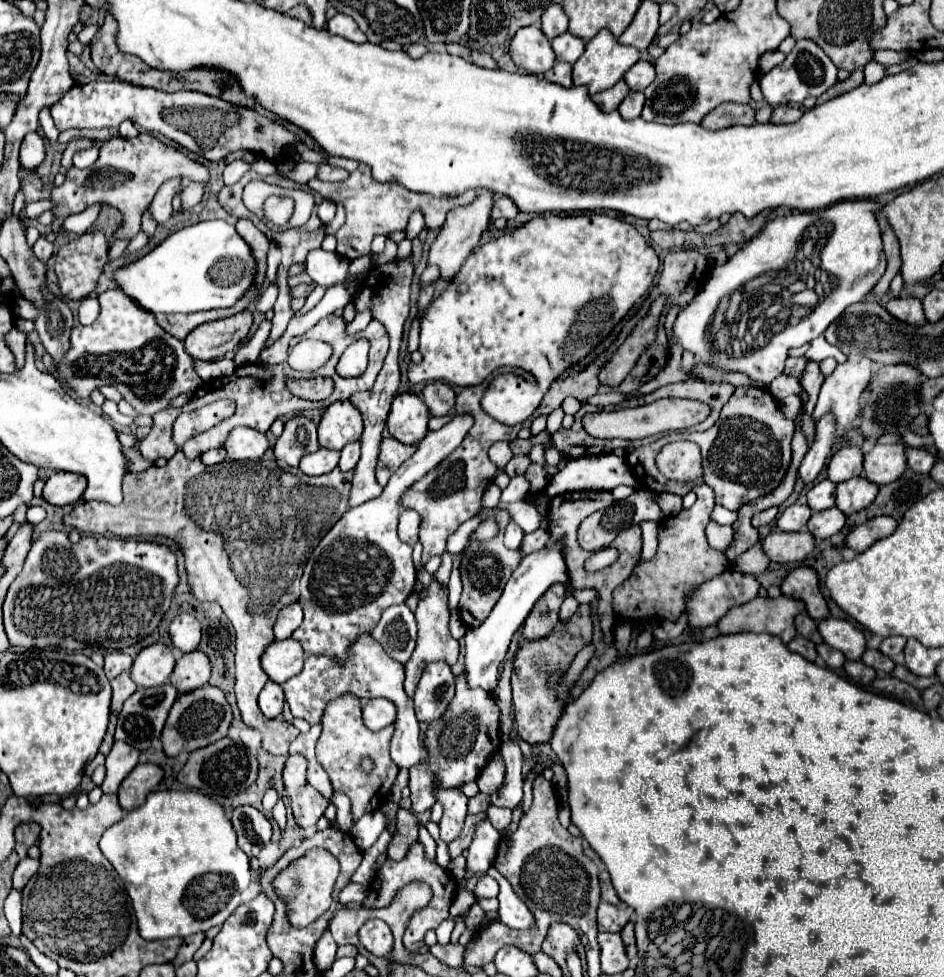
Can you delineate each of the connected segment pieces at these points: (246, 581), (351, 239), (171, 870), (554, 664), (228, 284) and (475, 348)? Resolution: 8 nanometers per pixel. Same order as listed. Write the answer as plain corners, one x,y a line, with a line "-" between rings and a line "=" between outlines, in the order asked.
176,452
164,468
150,466
144,472
124,476
124,502
112,506
108,502
78,502
72,512
64,516
64,524
80,530
82,534
114,534
120,538
134,536
166,536
178,542
186,556
190,592
198,602
214,600
222,606
224,614
236,630
236,700
244,724
262,732
262,746
272,754
288,754
288,746
300,730
290,722
268,720
258,708
258,694
264,688
268,676
260,666
260,654
274,640
272,624
278,612
296,602
300,596
300,576
304,562
312,552
312,542
320,538
340,520
348,510
348,494
354,472
334,468
324,476
306,476
298,468
278,466
274,460
224,460
216,466
206,466
200,458
186,458
184,452
=
360,164
344,182
322,182
318,178
312,178
308,186
316,192
320,192
326,200
332,202
342,202
346,206
346,222
344,226
336,232
338,238
338,248
336,252
344,258
354,260
356,256
370,254
370,244
374,236
378,234
392,234
396,230
406,230
410,214
418,208
426,216
426,226
428,228
440,228
444,224
446,212
454,206
466,206
476,198
476,190
466,190
464,194
456,198
436,198
432,194
420,194
412,190
404,190
398,182
376,182
372,178
372,172
368,166
=
156,790
156,792
150,792
146,796
146,802
142,806
138,806
136,810
128,812
120,822
116,822
114,826
110,826
102,840
100,840
100,850
102,854
110,860
110,864
116,868
116,872
120,874
120,878
124,880
124,884
128,886
128,894
134,902
134,914
138,918
138,930
140,930
140,936
142,938
148,938
148,940
160,940
160,938
174,938
174,936
190,936
190,934
196,934
196,932
206,932
210,930
212,926
220,926
240,904
240,894
248,888
250,884
250,866
248,866
248,856
238,848
236,844
236,830
232,828
232,822
228,820
224,808
214,802
210,796
202,794
202,792
194,792
194,790
=
580,604
576,614
568,622
558,622
552,634
538,640
522,640
512,670
512,702
516,712
516,730
528,744
548,742
562,716
562,700
558,698
558,686
550,686
548,678
556,672
566,674
574,656
592,640
592,610
590,604
=
210,220
186,226
174,234
170,234
164,242
160,242
146,256
118,268
114,272
114,282
122,292
134,300
140,308
152,314
190,314
212,308
228,308
234,306
236,300
248,290
252,284
252,274
256,272
254,258
248,250
248,244
236,234
234,226
224,220
=
596,212
580,214
580,216
556,216
556,214
551,213
546,214
546,216
545,214
537,215
530,222
526,222
524,226
520,226
512,232
506,232
504,236
484,244
482,248
471,254
462,264
460,272
454,276
454,280
448,282
448,286
440,292
440,296
432,300
432,304
426,308
426,312
420,320
420,346
418,346
418,350
422,354
422,362
408,364
408,380
412,384
428,382
428,380
442,380
442,382
452,382
452,384
466,388
466,386
482,384
498,368
510,366
510,368
522,368
522,370
532,372
534,382
540,384
544,390
548,390
548,386
556,380
556,376
560,372
564,372
566,368
570,368
572,364
582,360
626,316
626,312
632,308
632,304
652,286
658,264
660,262
658,262
654,248
638,234
638,230
632,224
628,224
624,220
618,220
618,218
612,218
606,214
596,214

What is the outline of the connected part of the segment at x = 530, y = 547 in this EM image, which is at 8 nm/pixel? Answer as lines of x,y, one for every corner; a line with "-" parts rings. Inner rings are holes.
544,498
540,504
536,504
538,512
542,514
540,527
532,533
525,534
520,545
520,551
523,554
530,554
543,548
550,536
548,522
548,498

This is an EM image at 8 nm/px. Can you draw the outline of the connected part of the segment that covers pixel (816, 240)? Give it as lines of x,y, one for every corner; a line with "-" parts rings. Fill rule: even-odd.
848,200
818,212
794,212
794,214
776,216
766,224
766,228
758,236
754,236
748,244
736,250
726,264
710,270
710,276
700,286
694,300
680,308
676,322
672,326
672,338
668,340
668,350
672,350
672,346
678,344
682,346
682,350
692,352
706,366
720,368
724,372
742,372
754,382
768,386
776,376
784,372
784,362
792,348
800,348
802,344
812,342
812,338
824,334
824,330
844,312
844,308
864,300
866,294
870,294
876,282
882,278
886,266
884,266
883,243
875,212
881,211
883,207
869,200
868,202
-
804,242
808,242
808,248
820,248
824,300
820,300
818,306
808,316
804,316
798,324
786,326
782,332
772,336
772,340
754,354
742,356
738,360
720,360
718,354
714,354
710,348
704,348
704,328
708,328
722,298
730,298
732,292
740,290
746,282
750,282
756,276
784,270
794,260
798,248

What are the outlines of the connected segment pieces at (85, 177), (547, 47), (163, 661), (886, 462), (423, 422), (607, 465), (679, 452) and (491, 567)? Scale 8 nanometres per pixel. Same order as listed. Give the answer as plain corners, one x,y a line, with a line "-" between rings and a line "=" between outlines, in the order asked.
140,132
136,138
116,136
108,142
104,142
104,146
100,148
98,160
90,168
68,170
66,182
52,190
52,196
50,196
50,202
54,204
52,232
60,232
62,222
70,214
82,212
84,208
100,202
100,204
110,204
110,206
116,206
118,210
122,210
123,228
116,231
112,242
118,238
132,238
140,230
140,216
150,206
160,184
174,176
184,176
184,178
190,178
196,182
206,182
208,170
200,162
188,158
186,154
182,154
180,150
176,150
172,146
166,146
164,142
160,142
158,138
154,138
148,132
=
536,26
520,28
510,42
510,56
516,66
532,74
544,74
552,68
556,56
552,42
=
156,642
152,646
142,648
136,654
134,664
130,668
130,676
136,686
152,688
164,684
170,678
172,670
174,670
172,648
162,642
=
876,444
864,456
866,478
878,486
898,480
906,466
906,448
902,444
=
400,392
392,400
388,414
388,430
402,444
418,444
428,432
430,410
414,392
=
616,454
584,456
568,460
565,468
551,477
546,494
550,498
562,492
582,492
582,490
614,490
616,486
636,486
636,476
628,462
=
670,442
656,456
656,468
670,480
698,482
702,474
700,446
694,442
=
492,510
492,514
496,516
498,524
500,524
500,534
490,540
490,542
484,542
484,544
472,544
464,550
464,556
462,556
462,566
460,566
460,576
462,576
462,584
464,584
464,590
462,590
462,598
460,598
460,616
462,616
462,622
470,628
474,626
480,626
488,614
492,612
492,606
498,602
502,590
504,590
504,584
508,582
510,574
516,570
516,566
520,564
520,552
518,550
510,550
504,546
502,542
502,536
504,536
504,530
510,522
510,512
508,510

